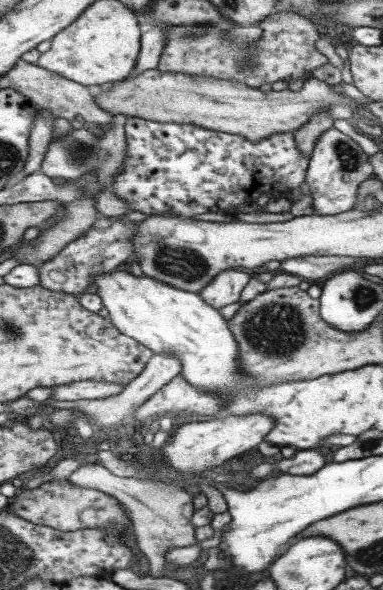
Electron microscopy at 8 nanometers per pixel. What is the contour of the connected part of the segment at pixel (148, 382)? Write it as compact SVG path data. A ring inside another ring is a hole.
M169 353L153 354L148 358L148 361L144 364L144 367L140 370L140 373L129 381L117 393L115 396L110 396L102 399L79 399L72 401L58 401L54 400L47 404L52 409L77 409L81 411L83 415L89 417L91 425L94 425L94 429L104 429L114 427L118 425L122 419L133 415L133 413L144 403L150 395L155 391L158 391L163 385L166 385L173 377L176 377L180 373L181 363Z

